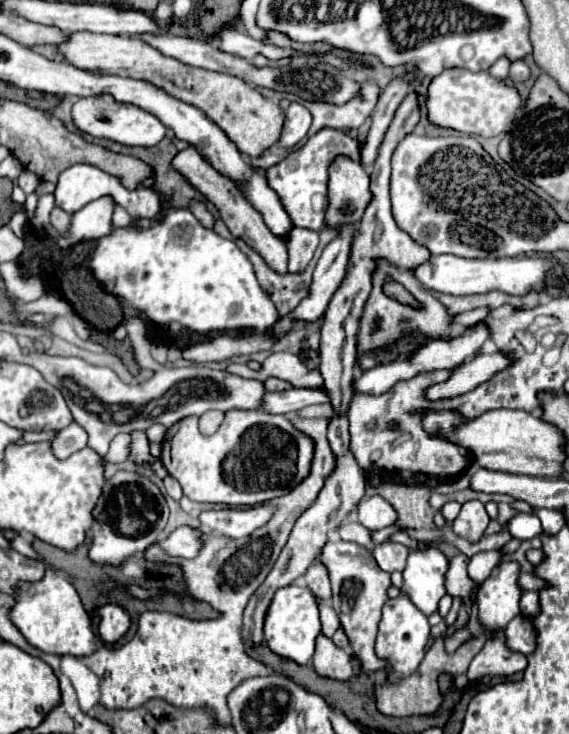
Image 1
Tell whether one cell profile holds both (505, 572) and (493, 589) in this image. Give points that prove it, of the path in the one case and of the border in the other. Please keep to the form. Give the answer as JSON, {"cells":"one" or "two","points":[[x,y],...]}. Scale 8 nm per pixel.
{"cells":"one","points":[[500,583],[491,584]]}

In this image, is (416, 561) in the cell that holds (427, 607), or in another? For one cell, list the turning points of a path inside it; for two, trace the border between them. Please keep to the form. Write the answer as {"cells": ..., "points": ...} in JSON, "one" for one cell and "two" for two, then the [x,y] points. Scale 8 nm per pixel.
{"cells":"one","points":[[422,584]]}

